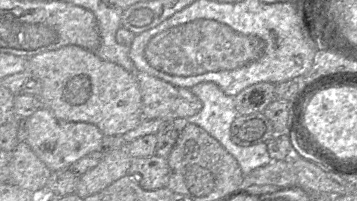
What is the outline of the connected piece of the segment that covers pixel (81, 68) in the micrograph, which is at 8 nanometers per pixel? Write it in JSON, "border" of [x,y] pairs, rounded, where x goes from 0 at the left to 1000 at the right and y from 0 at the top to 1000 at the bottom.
{"border":[[[196,224],[106,269],[78,294],[76,353],[112,398],[115,458],[106,493],[115,532],[137,542],[168,597],[255,612],[272,627],[294,677],[345,677],[401,597],[398,478],[378,363],[286,299],[266,259],[246,244]]]}

